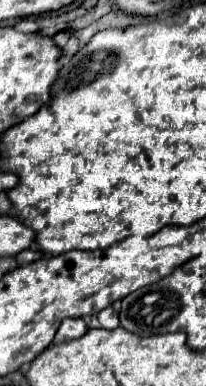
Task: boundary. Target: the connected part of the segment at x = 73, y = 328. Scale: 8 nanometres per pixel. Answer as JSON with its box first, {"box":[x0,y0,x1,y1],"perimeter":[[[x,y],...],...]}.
{"box":[54,318,88,344],"perimeter":[[[66,318],[58,332],[56,332],[56,338],[54,338],[54,344],[62,344],[66,340],[76,340],[80,336],[84,336],[88,332],[88,326],[82,318]]]}

